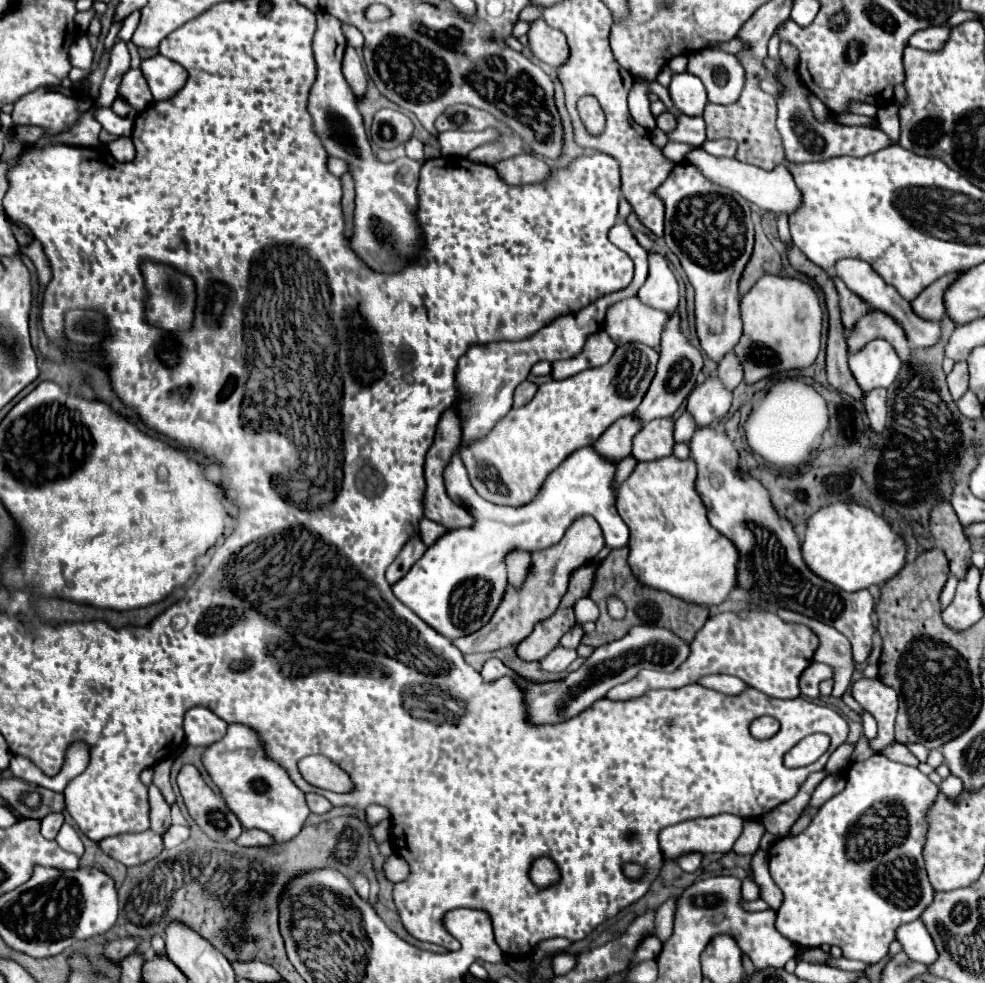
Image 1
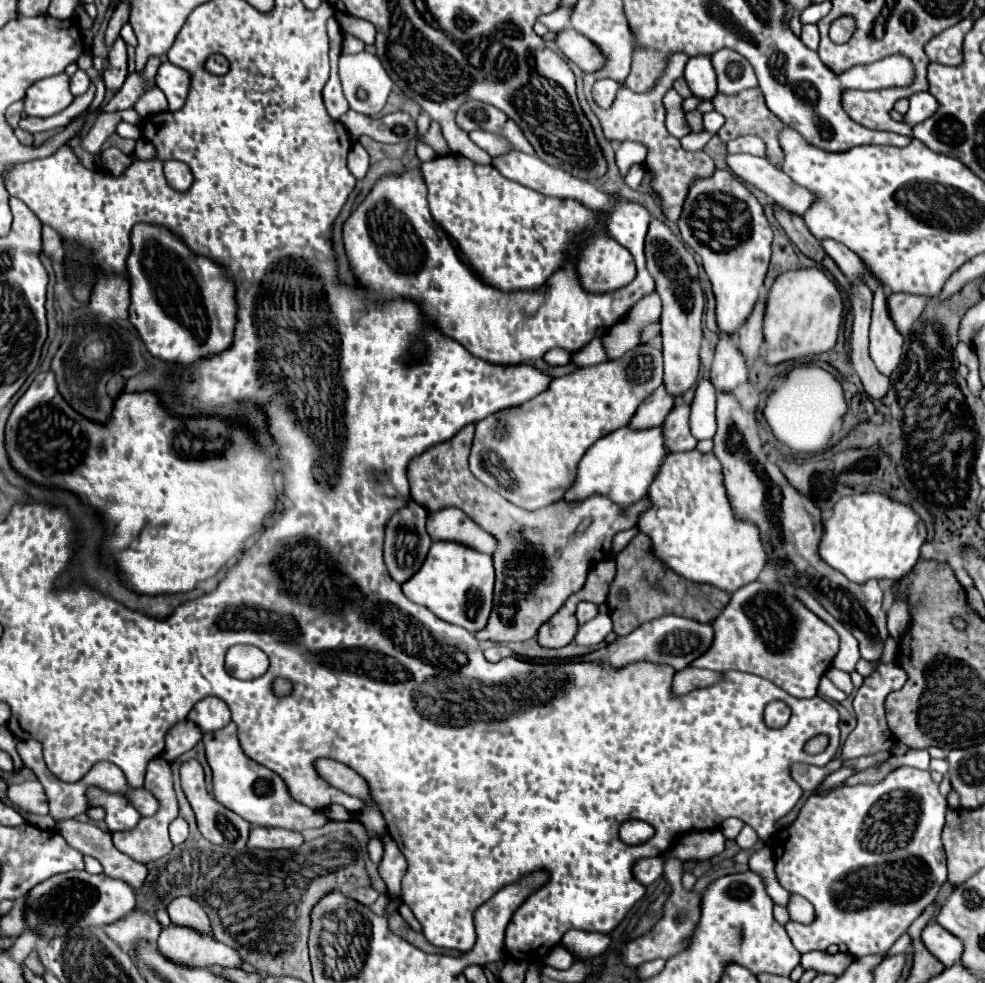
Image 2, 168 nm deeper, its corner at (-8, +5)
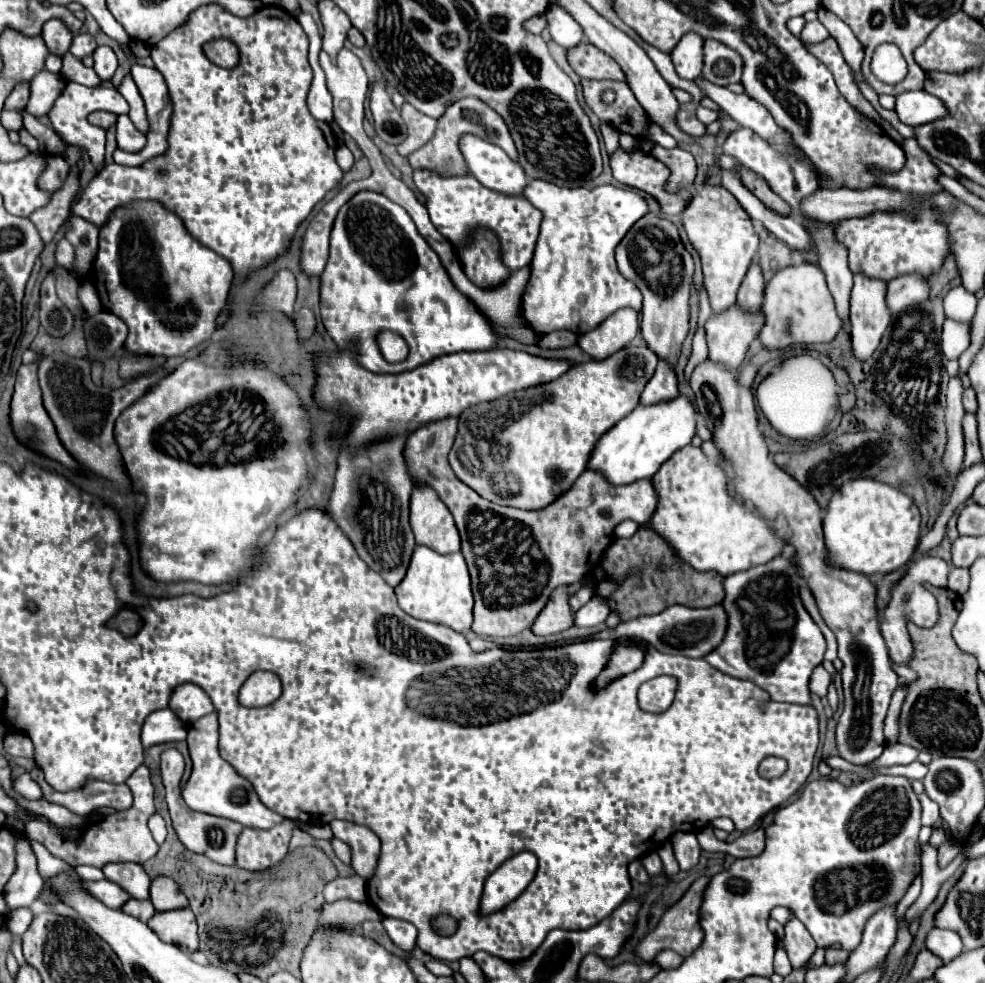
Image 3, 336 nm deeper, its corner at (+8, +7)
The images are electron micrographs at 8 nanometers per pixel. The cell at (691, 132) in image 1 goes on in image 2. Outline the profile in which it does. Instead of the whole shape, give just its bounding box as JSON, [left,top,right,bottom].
[702,111,724,133]

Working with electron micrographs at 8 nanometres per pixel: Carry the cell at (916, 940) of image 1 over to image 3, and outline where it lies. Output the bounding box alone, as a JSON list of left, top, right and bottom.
[926,929,964,963]

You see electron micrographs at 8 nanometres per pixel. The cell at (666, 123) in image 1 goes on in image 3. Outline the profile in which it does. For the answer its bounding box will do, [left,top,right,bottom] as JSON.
[676,103,706,137]

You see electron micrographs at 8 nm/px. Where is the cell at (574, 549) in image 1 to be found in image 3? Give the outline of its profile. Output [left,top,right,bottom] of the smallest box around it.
[404,417,658,637]

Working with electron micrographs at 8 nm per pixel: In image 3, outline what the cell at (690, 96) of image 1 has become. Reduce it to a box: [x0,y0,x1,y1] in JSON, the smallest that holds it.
[670,31,704,81]

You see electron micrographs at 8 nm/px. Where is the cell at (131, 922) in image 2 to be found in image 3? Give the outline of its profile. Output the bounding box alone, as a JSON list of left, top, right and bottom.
[122,899,156,921]

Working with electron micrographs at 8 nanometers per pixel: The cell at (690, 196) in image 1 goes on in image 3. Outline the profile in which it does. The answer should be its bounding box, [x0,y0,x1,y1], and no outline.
[682,183,758,313]

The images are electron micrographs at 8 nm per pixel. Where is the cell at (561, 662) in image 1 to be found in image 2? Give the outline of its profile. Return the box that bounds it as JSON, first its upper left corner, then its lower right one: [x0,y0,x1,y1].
[574,613,612,645]

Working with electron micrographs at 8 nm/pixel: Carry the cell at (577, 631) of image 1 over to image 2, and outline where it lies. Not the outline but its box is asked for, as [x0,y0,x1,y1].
[576,601,598,625]

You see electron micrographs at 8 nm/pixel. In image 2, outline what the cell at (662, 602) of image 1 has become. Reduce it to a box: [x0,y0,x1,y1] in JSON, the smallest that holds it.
[608,533,730,637]

